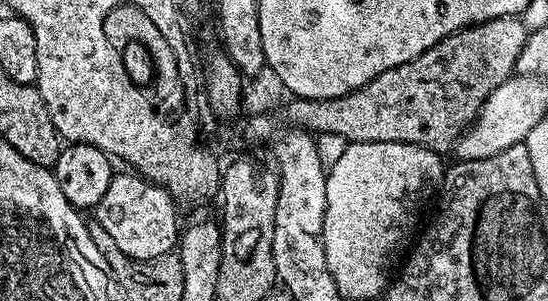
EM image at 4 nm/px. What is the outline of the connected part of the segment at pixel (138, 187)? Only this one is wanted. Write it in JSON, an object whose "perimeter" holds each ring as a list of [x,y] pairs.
{"perimeter":[[[137,173],[115,174],[108,185],[108,193],[98,203],[96,222],[104,225],[108,237],[133,259],[158,259],[171,254],[180,239],[178,211],[173,199],[161,187]]]}

